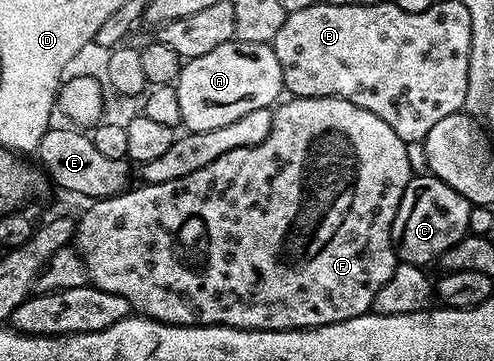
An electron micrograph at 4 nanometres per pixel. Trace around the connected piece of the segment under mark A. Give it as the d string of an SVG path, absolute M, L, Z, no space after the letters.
M234 38L208 54L184 61L175 87L183 110L181 124L188 131L219 130L219 126L236 122L251 110L273 108L283 96L283 74L270 45Z

